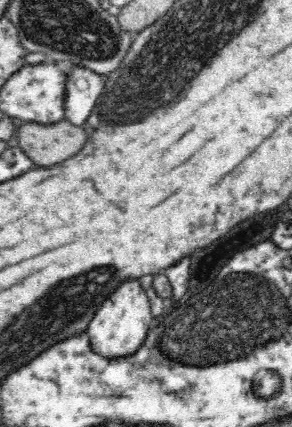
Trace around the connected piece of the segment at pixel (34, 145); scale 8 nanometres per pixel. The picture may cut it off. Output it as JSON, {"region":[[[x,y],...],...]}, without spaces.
{"region":[[[67,120],[55,124],[23,124],[17,128],[19,148],[37,164],[51,166],[75,156],[85,146],[85,130]]]}

